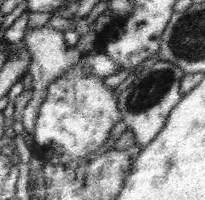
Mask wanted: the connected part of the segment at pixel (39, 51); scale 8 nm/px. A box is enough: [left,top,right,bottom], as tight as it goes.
[22,25,84,135]

